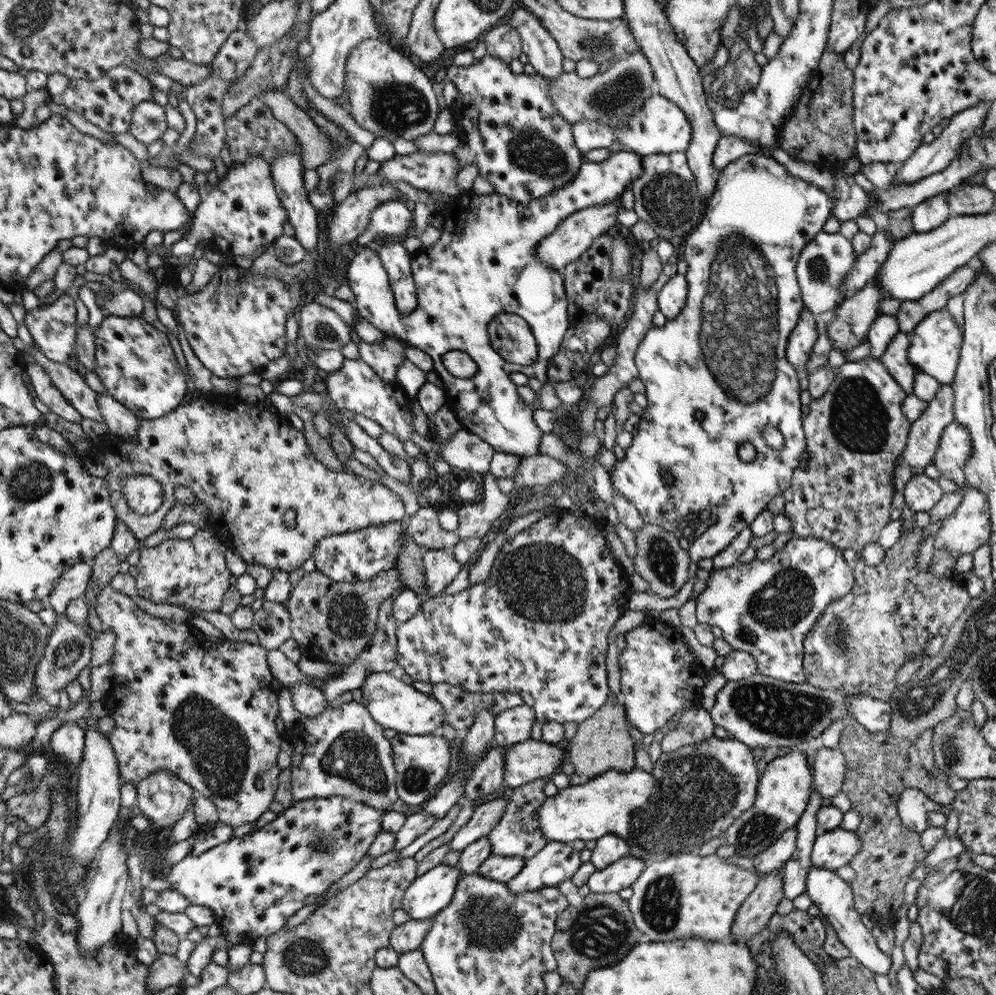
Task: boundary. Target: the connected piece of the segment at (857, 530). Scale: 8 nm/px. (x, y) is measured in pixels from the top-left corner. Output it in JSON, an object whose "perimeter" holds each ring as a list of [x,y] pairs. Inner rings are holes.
{"perimeter":[[[870,355],[858,361],[847,360],[840,367],[840,371],[836,373],[836,378],[832,381],[830,387],[828,387],[828,391],[820,398],[813,400],[803,418],[808,466],[804,470],[797,467],[793,473],[792,484],[782,492],[785,498],[783,514],[790,519],[794,536],[816,538],[818,540],[824,540],[838,549],[844,550],[851,548],[855,551],[862,551],[867,544],[876,543],[879,540],[882,528],[891,521],[890,512],[893,509],[892,498],[895,494],[893,469],[898,458],[903,454],[903,450],[907,446],[907,439],[911,428],[911,423],[902,413],[902,406],[907,396],[904,389],[890,376],[887,368],[880,362],[880,358],[874,358],[874,356]]]}

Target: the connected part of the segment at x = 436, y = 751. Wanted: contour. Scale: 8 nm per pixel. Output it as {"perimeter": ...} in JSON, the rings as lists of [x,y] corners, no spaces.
{"perimeter":[[[440,732],[427,735],[407,735],[398,733],[390,739],[392,746],[392,760],[396,766],[397,793],[400,800],[411,806],[424,805],[428,799],[434,797],[440,790],[444,778],[450,770],[450,744]]]}

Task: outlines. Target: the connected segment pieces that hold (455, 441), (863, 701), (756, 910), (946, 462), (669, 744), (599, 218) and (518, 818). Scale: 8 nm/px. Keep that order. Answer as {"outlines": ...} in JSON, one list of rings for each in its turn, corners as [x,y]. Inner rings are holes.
{"outlines":[[[[462,428],[454,434],[449,442],[442,446],[436,445],[432,437],[424,438],[413,431],[409,438],[415,443],[423,453],[430,455],[436,453],[440,455],[452,467],[457,467],[464,471],[477,472],[482,476],[489,473],[492,456],[496,450],[476,436]]],[[[868,695],[846,698],[846,709],[866,730],[873,733],[887,732],[892,720],[892,707],[889,701],[883,701]]],[[[784,867],[764,873],[764,876],[759,878],[758,885],[755,890],[744,900],[742,907],[736,914],[734,924],[732,924],[731,941],[738,943],[747,943],[758,932],[765,930],[771,917],[776,913],[776,909],[782,898],[784,897]]],[[[954,421],[944,428],[931,464],[940,471],[941,476],[950,478],[956,481],[956,485],[968,487],[970,490],[963,469],[971,455],[970,432],[962,424]]],[[[704,708],[690,710],[682,719],[672,726],[660,742],[663,753],[674,752],[676,749],[690,744],[700,744],[714,735],[714,723],[710,713]]],[[[621,201],[583,208],[571,214],[562,223],[558,224],[558,227],[548,237],[542,239],[539,245],[536,245],[536,258],[540,256],[540,260],[544,264],[548,264],[550,268],[563,270],[565,266],[576,260],[578,256],[582,256],[589,249],[594,239],[618,228],[616,218],[619,208],[624,208]]],[[[550,777],[536,779],[514,789],[500,822],[487,834],[490,844],[492,844],[492,853],[494,855],[520,856],[524,857],[524,860],[527,861],[549,842],[540,832],[538,807],[547,799],[544,786],[550,780]]]]}

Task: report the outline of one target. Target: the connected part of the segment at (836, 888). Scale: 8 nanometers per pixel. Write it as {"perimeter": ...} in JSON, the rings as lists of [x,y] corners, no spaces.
{"perimeter":[[[813,867],[807,877],[806,892],[820,909],[819,916],[825,918],[828,923],[832,923],[838,939],[848,948],[851,958],[858,959],[873,974],[888,976],[892,968],[892,958],[878,948],[874,936],[862,923],[860,914],[855,910],[849,883],[838,877],[834,871]]]}

